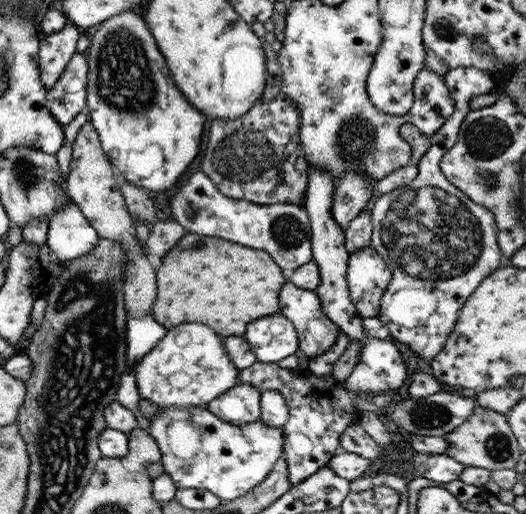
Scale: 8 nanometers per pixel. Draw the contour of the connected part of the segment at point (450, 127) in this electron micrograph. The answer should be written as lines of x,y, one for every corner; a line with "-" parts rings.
475,67
449,69
445,74
445,84
455,101
454,112
429,139
430,149
418,161
418,175
408,185
390,193
377,195
370,208
373,223
371,247
382,257
392,270
390,283
381,299
378,319
390,330
390,338
414,353
420,359
432,361
446,343
458,321
458,314
466,300
474,293
481,281
494,270
503,266
503,255
497,242
498,226
495,215
482,205
474,203
455,185
444,177
440,162
445,153
458,141
462,122
470,113
468,101
475,95
490,94
494,80
486,72

